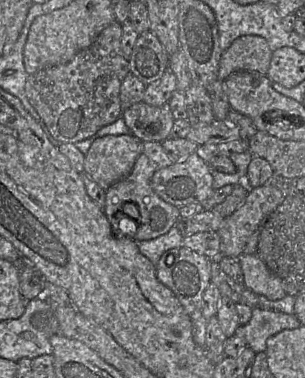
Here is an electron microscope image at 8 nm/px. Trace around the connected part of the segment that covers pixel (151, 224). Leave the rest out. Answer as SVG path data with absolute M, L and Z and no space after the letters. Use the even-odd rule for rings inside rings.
M141 153L136 159L130 174L105 190L105 204L103 211L109 220L114 233L118 237L121 237L118 231L119 221L125 216L120 210L125 202L134 202L138 206L140 212L140 216L136 220L136 232L132 237L135 242L154 239L167 233L180 217L179 209L161 199L152 189L151 178L156 170L157 167L150 161L150 159L144 153Z

